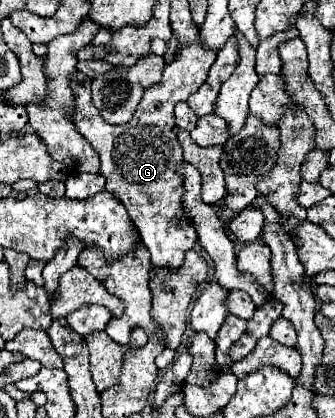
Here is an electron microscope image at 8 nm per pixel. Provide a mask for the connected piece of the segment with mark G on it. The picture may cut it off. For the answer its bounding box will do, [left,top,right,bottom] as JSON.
[65,42,215,268]

